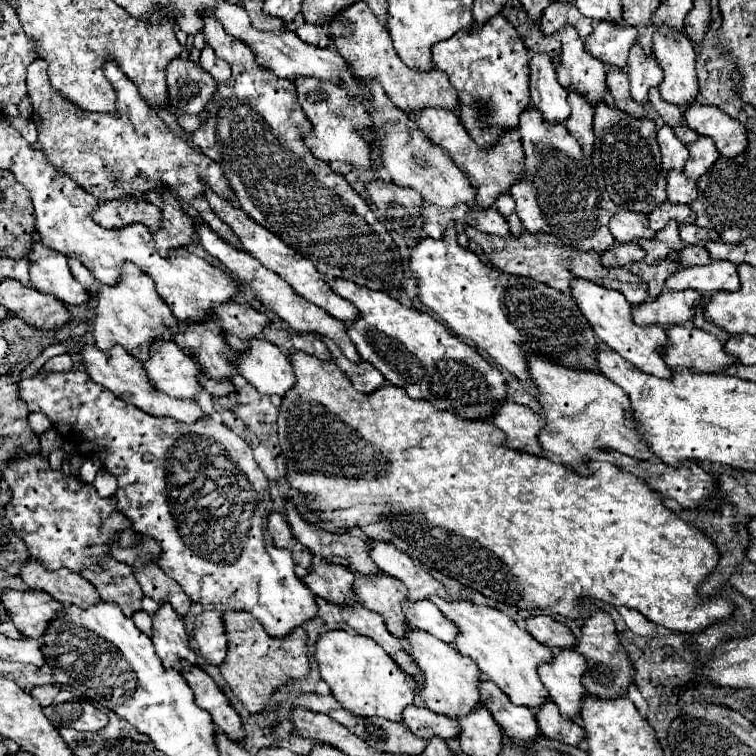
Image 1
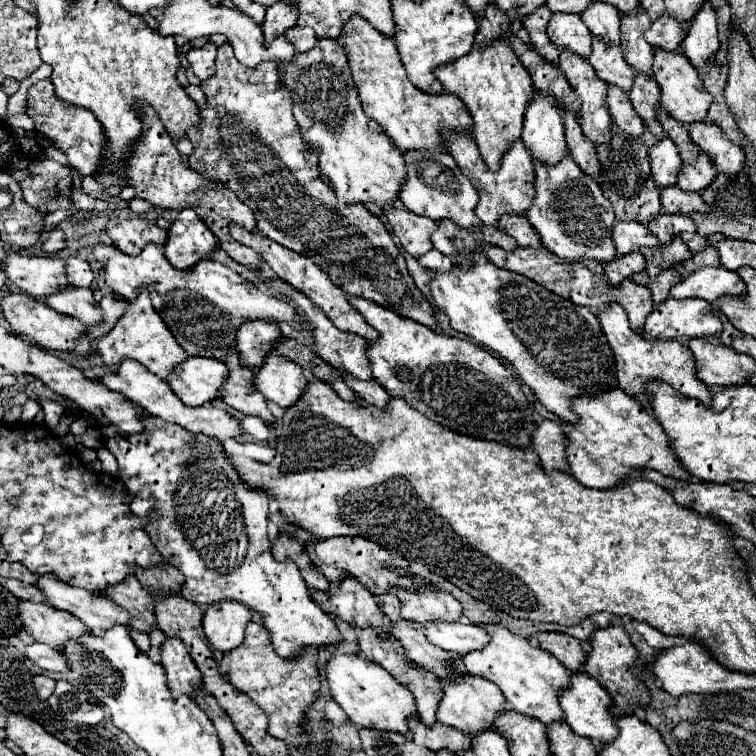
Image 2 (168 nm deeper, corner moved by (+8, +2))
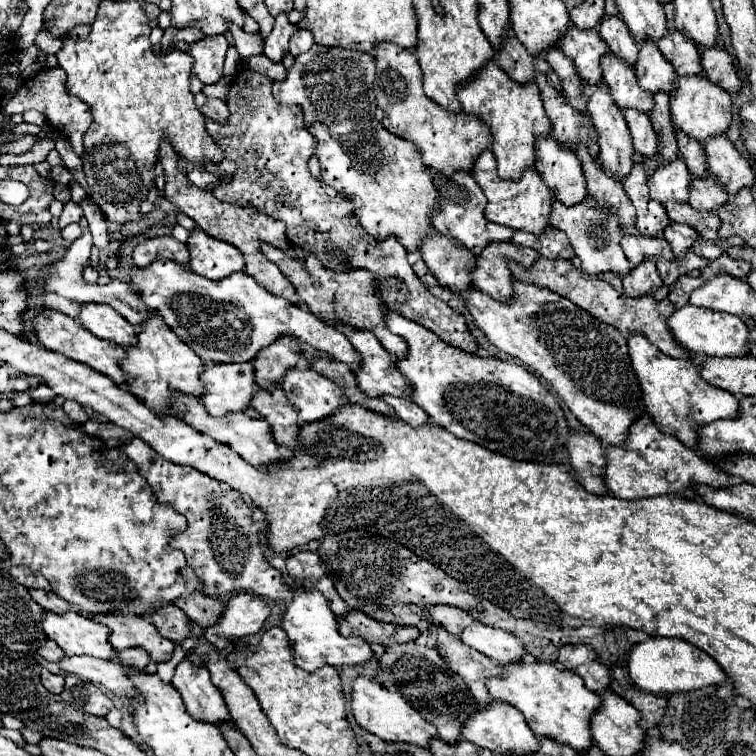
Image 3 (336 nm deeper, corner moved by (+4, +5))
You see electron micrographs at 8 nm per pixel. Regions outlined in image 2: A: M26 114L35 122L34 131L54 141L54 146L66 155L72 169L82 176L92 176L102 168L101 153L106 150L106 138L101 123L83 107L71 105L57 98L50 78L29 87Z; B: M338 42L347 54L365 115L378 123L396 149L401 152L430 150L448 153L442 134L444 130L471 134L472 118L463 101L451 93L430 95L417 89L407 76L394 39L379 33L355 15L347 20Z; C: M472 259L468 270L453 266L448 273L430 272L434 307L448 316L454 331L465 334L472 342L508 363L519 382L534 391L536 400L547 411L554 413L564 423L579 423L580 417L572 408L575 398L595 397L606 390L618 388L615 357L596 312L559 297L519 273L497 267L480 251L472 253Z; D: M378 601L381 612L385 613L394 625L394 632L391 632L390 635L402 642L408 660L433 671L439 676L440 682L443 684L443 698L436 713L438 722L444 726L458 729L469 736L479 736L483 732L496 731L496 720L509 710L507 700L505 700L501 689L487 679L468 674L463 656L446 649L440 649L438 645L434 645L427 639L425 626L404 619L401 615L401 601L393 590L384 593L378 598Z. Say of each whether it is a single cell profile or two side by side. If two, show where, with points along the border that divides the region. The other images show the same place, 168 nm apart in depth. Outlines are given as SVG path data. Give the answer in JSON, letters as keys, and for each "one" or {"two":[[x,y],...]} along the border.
{"A":"one","B":"one","C":"one","D":{"two":[[467,674],[450,675],[440,678]]}}

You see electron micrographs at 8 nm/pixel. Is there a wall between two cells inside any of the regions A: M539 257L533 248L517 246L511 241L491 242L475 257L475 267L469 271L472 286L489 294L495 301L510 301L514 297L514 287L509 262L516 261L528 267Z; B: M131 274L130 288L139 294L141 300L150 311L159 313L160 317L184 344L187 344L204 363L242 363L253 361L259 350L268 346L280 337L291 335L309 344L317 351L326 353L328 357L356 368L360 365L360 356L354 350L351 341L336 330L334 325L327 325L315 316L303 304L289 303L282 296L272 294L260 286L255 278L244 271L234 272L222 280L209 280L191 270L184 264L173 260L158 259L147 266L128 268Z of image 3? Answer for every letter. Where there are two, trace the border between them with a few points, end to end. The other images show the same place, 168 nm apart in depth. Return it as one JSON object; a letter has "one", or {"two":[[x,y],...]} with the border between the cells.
{"A":"one","B":"one"}

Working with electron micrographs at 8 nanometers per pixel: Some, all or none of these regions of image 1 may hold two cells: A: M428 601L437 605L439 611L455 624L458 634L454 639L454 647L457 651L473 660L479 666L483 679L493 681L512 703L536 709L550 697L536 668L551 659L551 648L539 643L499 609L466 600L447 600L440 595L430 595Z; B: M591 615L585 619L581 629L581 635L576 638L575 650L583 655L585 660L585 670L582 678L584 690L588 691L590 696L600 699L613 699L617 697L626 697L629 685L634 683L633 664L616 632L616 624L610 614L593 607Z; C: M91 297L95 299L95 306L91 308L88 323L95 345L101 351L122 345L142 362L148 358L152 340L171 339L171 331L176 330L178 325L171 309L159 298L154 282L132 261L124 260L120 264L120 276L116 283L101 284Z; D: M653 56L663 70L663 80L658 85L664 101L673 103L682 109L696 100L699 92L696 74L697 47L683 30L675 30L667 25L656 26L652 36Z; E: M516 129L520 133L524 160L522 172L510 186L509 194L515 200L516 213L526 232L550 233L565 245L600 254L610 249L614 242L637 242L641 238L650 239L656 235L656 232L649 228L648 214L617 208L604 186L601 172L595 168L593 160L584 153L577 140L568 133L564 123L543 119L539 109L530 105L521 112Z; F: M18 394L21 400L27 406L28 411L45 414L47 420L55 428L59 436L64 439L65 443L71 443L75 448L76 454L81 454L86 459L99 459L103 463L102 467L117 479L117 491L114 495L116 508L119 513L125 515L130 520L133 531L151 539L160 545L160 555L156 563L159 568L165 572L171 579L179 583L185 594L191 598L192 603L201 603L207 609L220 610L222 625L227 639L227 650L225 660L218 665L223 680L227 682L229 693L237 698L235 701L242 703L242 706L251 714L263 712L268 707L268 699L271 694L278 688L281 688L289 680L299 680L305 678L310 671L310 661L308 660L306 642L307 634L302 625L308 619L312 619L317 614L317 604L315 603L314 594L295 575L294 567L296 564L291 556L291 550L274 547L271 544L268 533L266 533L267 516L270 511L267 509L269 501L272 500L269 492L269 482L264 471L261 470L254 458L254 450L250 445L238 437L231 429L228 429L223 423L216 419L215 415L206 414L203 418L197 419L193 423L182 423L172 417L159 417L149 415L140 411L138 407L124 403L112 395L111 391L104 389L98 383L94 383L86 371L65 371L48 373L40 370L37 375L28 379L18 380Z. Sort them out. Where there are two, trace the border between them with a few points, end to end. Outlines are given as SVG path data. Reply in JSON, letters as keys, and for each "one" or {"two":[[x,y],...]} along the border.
{"A":"one","B":"one","C":"one","D":"one","E":{"two":[[618,208],[608,220],[607,225],[616,241]]},"F":{"two":[[221,611],[223,609],[246,611],[272,635],[283,635],[296,626],[301,626]]}}

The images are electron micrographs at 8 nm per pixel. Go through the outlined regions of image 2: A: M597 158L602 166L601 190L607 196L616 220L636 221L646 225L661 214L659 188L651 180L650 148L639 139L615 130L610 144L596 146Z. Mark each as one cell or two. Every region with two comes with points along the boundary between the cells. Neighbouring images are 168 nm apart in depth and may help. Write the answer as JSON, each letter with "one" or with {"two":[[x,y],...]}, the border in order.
{"A":"one"}

